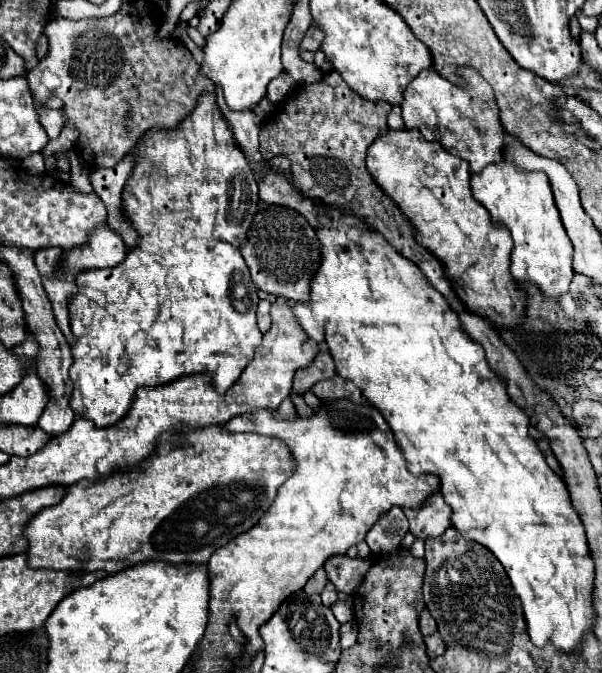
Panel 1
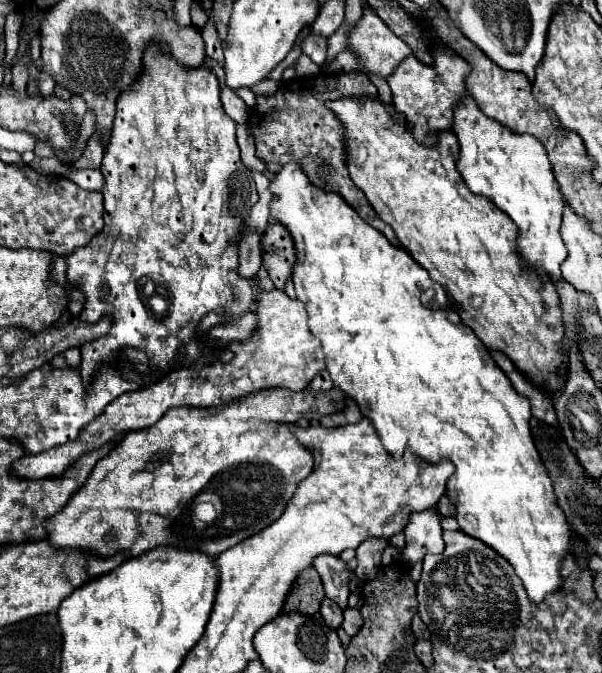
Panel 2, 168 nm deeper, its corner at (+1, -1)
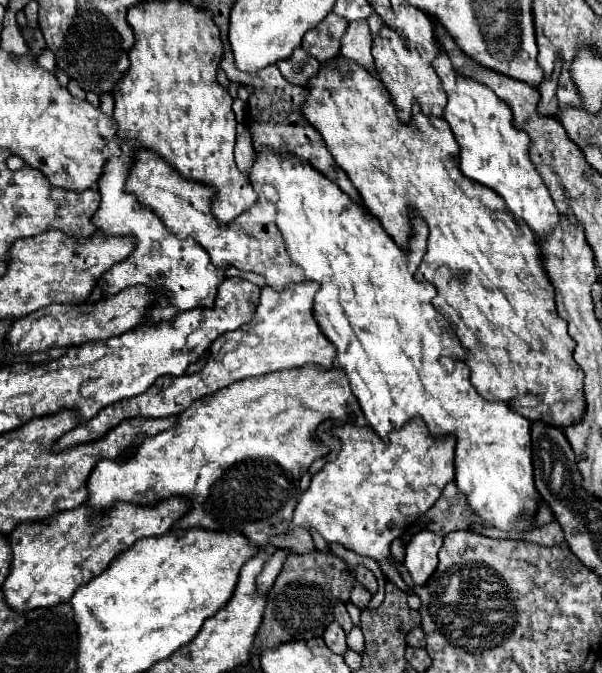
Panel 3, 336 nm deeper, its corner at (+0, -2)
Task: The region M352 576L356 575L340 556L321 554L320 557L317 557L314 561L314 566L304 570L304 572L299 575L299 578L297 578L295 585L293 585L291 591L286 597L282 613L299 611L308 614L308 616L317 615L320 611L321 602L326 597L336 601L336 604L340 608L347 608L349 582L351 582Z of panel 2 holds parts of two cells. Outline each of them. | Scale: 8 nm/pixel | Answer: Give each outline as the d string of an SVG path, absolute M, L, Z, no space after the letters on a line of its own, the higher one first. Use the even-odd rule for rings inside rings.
M321 554L314 561L314 567L321 577L326 597L336 601L340 608L347 608L349 582L352 576L356 576L347 563L340 556Z
M311 566L299 575L286 597L282 613L299 611L313 616L319 614L322 600L326 598L321 577Z

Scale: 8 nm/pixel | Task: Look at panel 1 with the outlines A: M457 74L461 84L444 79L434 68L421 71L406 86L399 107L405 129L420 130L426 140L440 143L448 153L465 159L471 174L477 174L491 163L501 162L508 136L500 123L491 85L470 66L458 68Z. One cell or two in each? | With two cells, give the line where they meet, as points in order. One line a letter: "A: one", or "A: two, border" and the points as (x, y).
A: one

